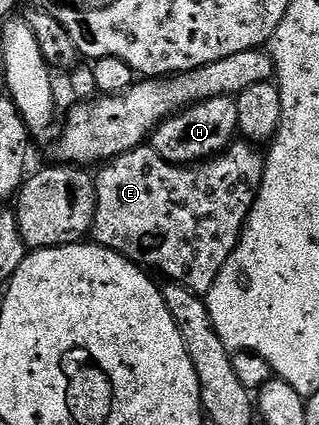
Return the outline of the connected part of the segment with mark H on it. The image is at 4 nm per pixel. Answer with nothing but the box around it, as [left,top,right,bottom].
[150,98,238,166]

